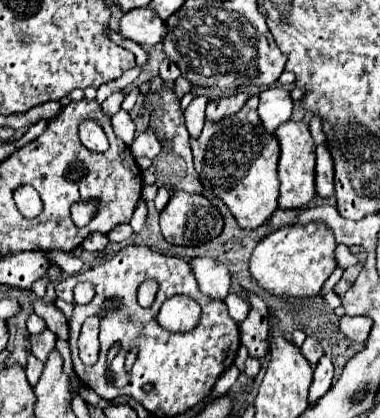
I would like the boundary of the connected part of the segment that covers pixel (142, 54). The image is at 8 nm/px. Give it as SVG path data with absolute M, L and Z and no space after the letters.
M107 29L106 33L110 37L110 39L116 44L134 53L137 59L136 64L138 66L143 66L147 63L147 61L149 60L149 54L144 51L139 44L136 44L135 42L132 42L131 40L122 37L118 32L115 32L112 29Z

